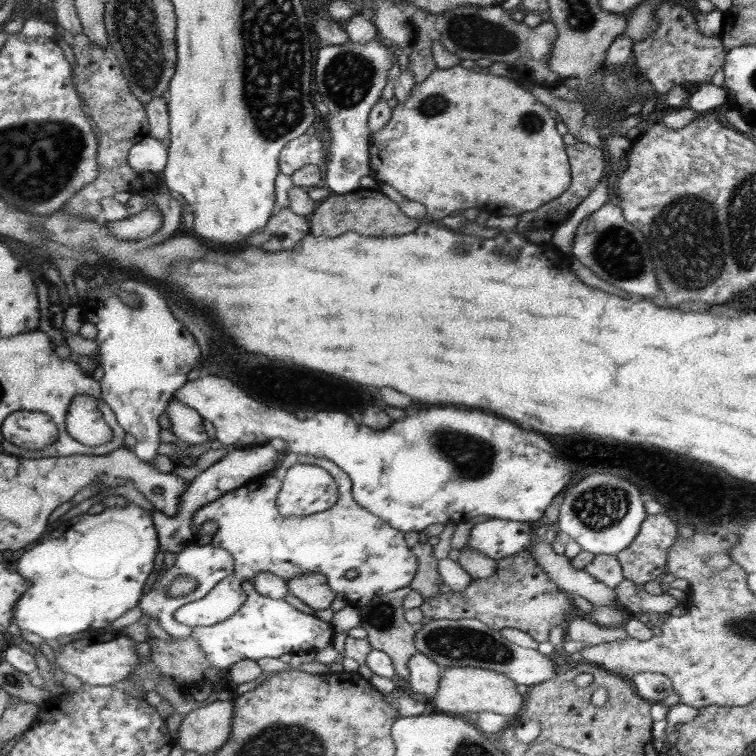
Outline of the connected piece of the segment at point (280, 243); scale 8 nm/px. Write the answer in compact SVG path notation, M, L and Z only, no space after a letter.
M276 208L266 227L252 234L258 238L248 238L246 242L268 252L278 252L290 250L294 244L310 234L309 222L304 217L297 216L289 208L286 210Z

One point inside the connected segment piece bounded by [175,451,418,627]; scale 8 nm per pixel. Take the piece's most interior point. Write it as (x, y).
(345, 537)

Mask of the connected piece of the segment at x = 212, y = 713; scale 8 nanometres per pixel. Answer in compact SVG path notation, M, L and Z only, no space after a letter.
M218 699L207 706L196 708L183 718L176 744L185 751L192 750L200 755L214 753L230 737L232 721L231 700L222 702Z

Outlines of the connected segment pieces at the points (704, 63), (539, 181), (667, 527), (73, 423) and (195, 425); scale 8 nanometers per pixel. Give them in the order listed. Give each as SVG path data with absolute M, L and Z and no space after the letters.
M662 3L655 10L655 20L657 20L657 27L642 40L636 41L632 47L634 58L636 58L634 62L638 66L641 78L648 80L660 95L668 94L668 91L677 84L686 88L688 85L701 85L711 81L711 76L716 74L718 69L725 63L728 50L722 44L722 37L718 35L706 36L701 33L692 12L683 7L682 4Z
M461 65L434 69L426 80L414 85L408 98L391 110L390 120L378 132L370 133L369 163L373 177L409 200L424 204L427 221L472 206L490 206L500 216L518 216L558 198L570 187L566 144L548 107L508 78L472 70Z
M665 513L647 514L630 546L615 554L620 562L624 578L631 580L634 586L636 584L642 586L645 582L653 581L656 576L660 576L667 566L668 550L678 536L679 530L676 523L670 520Z
M88 395L72 398L65 416L65 425L68 434L86 446L100 446L112 437L111 428L99 409L99 402Z
M172 399L167 404L166 412L172 422L171 431L178 438L178 443L175 445L180 454L192 455L188 450L190 446L198 446L214 439L204 430L203 418L200 414L190 406L186 406L186 403Z

